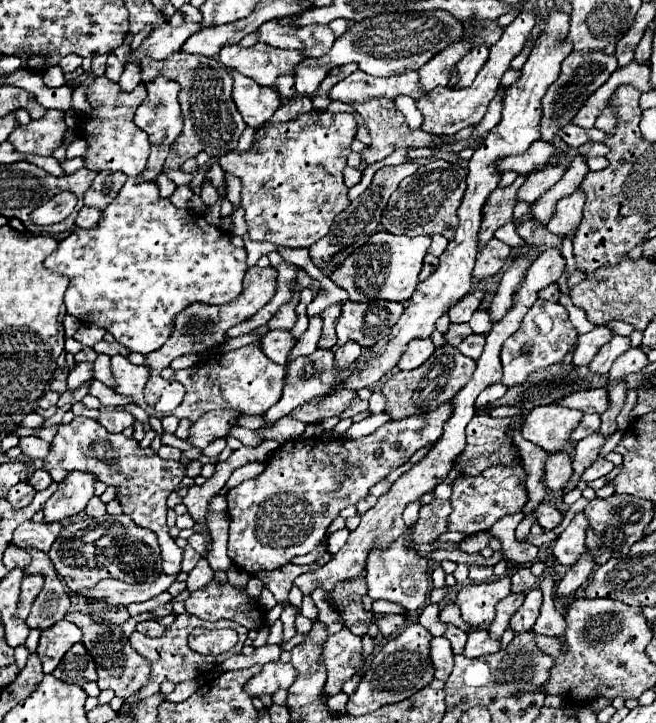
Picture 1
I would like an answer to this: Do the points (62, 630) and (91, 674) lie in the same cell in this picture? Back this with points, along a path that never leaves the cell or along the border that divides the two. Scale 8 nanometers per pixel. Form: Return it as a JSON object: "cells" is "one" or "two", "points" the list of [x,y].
{"cells":"two","points":[[53,674],[65,653],[75,643],[81,642]]}

